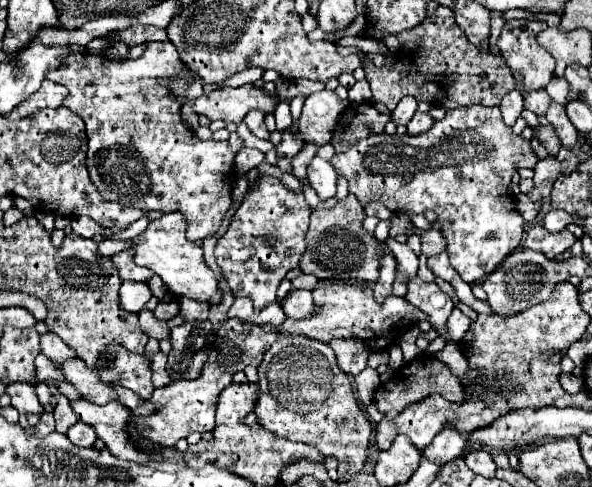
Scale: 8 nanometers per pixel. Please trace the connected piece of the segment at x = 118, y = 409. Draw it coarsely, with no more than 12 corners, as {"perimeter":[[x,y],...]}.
{"perimeter":[[70,401],[78,419],[118,459],[160,459],[138,451],[126,435],[130,419],[120,401]]}

